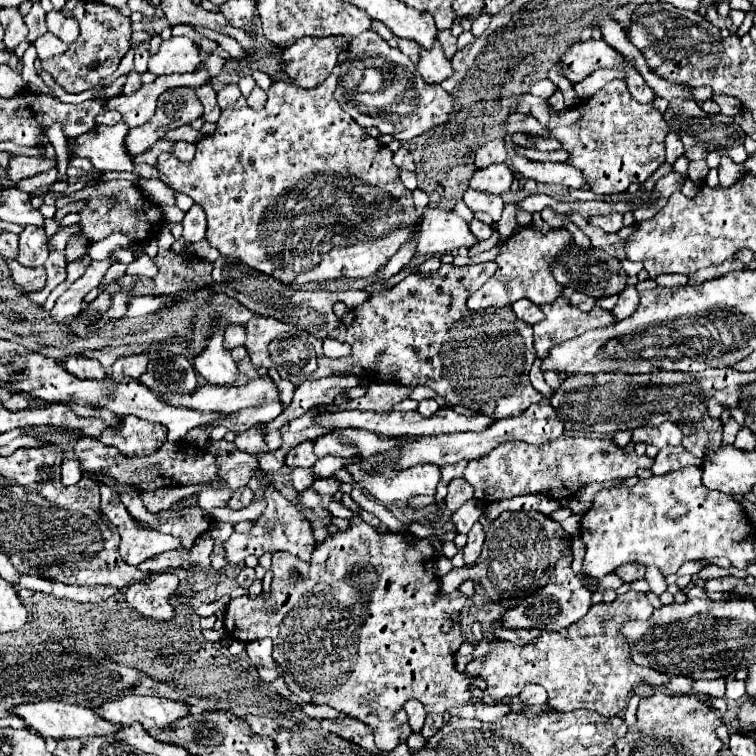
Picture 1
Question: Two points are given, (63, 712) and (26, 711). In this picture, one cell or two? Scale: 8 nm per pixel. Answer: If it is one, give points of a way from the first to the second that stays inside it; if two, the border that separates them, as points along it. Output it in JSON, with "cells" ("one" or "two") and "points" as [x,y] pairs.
{"cells":"one","points":[[45,711]]}

